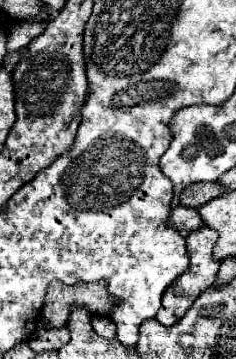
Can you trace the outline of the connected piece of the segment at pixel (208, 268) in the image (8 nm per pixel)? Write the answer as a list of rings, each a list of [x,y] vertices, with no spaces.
[[[203,227],[203,229],[197,229],[197,231],[191,231],[187,237],[187,251],[189,251],[189,259],[191,259],[191,265],[189,265],[189,271],[185,271],[185,275],[181,275],[181,279],[177,279],[177,283],[171,283],[167,289],[165,289],[165,295],[163,295],[163,305],[159,309],[159,313],[155,315],[155,319],[161,323],[161,325],[173,325],[177,323],[185,313],[187,309],[193,305],[193,301],[209,287],[215,283],[217,279],[217,271],[219,271],[219,263],[213,259],[213,247],[217,243],[217,231],[209,229],[209,227]]]

